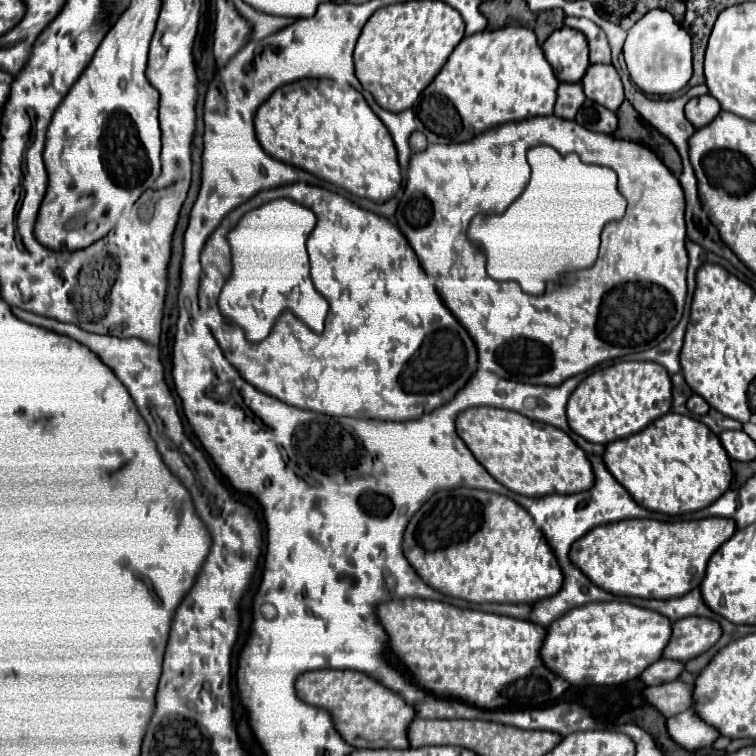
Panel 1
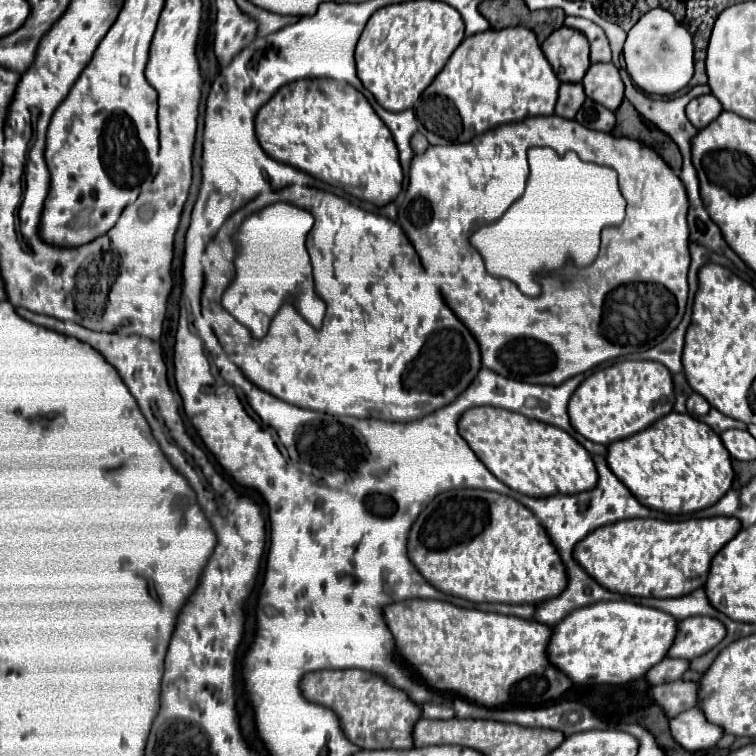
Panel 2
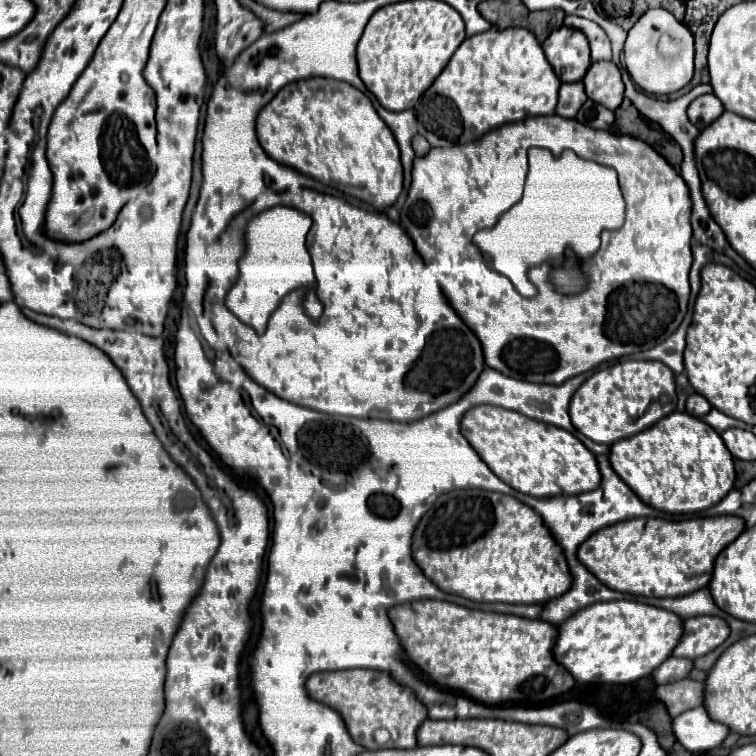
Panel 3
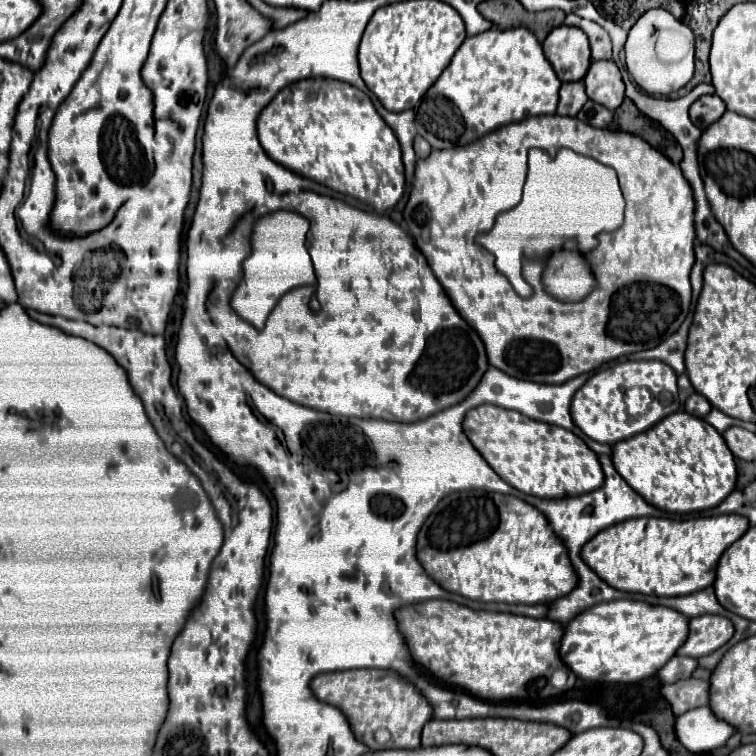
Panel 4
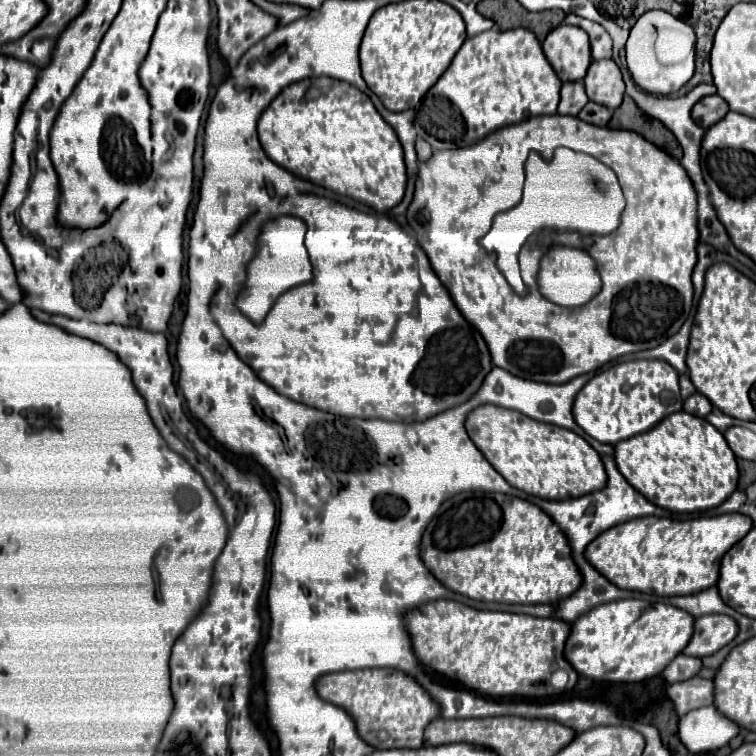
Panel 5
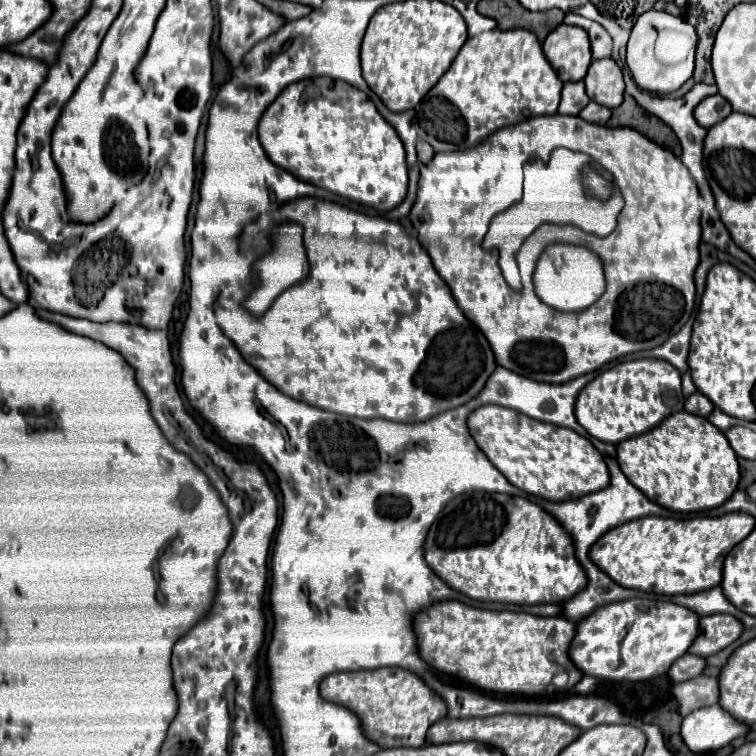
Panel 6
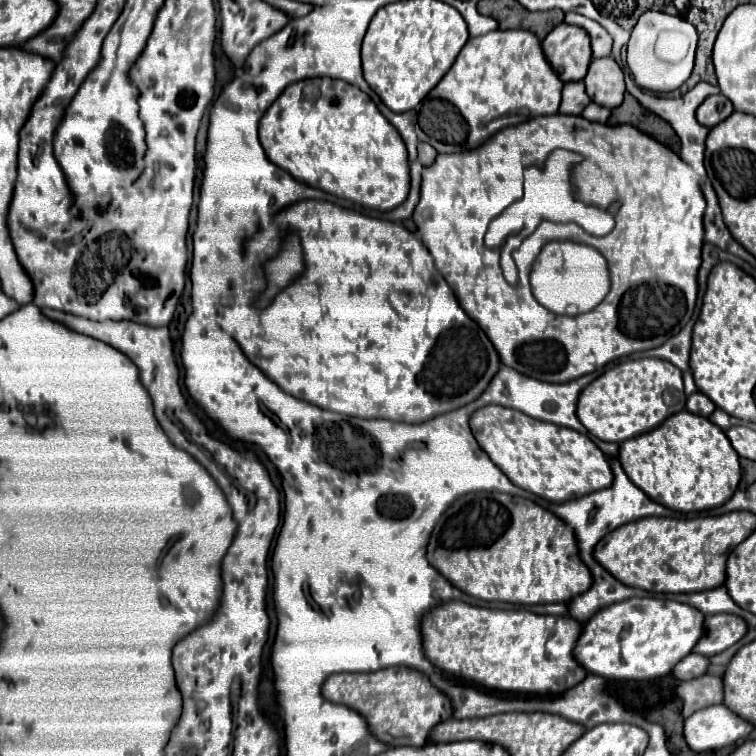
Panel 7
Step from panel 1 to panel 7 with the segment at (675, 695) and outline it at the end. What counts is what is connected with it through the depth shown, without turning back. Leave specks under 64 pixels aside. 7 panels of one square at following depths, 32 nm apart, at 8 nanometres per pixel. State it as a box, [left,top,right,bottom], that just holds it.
[676,676,722,716]

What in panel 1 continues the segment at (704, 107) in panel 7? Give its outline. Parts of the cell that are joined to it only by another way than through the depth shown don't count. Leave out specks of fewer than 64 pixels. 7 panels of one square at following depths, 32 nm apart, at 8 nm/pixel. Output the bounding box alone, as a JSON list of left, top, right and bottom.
[684,94,720,128]

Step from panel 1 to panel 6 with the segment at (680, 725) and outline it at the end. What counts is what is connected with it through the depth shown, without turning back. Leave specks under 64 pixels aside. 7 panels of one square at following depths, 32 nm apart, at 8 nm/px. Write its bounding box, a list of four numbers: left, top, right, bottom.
[680,704,748,752]

